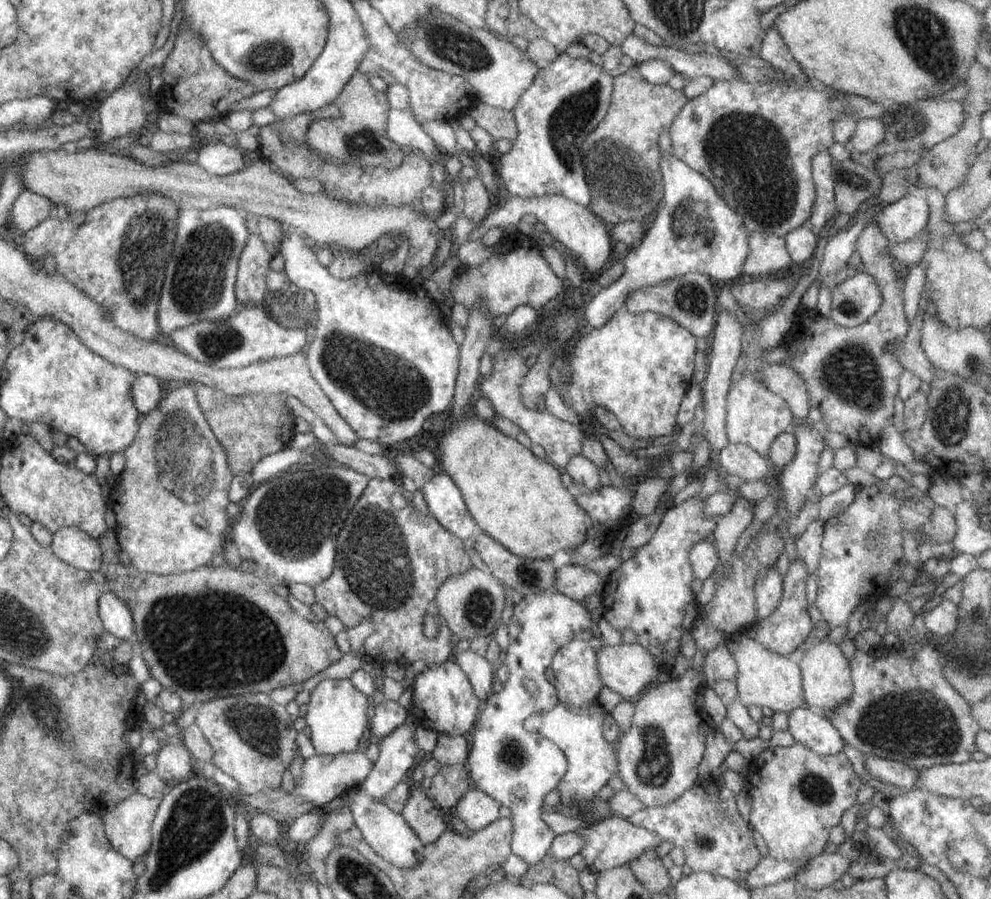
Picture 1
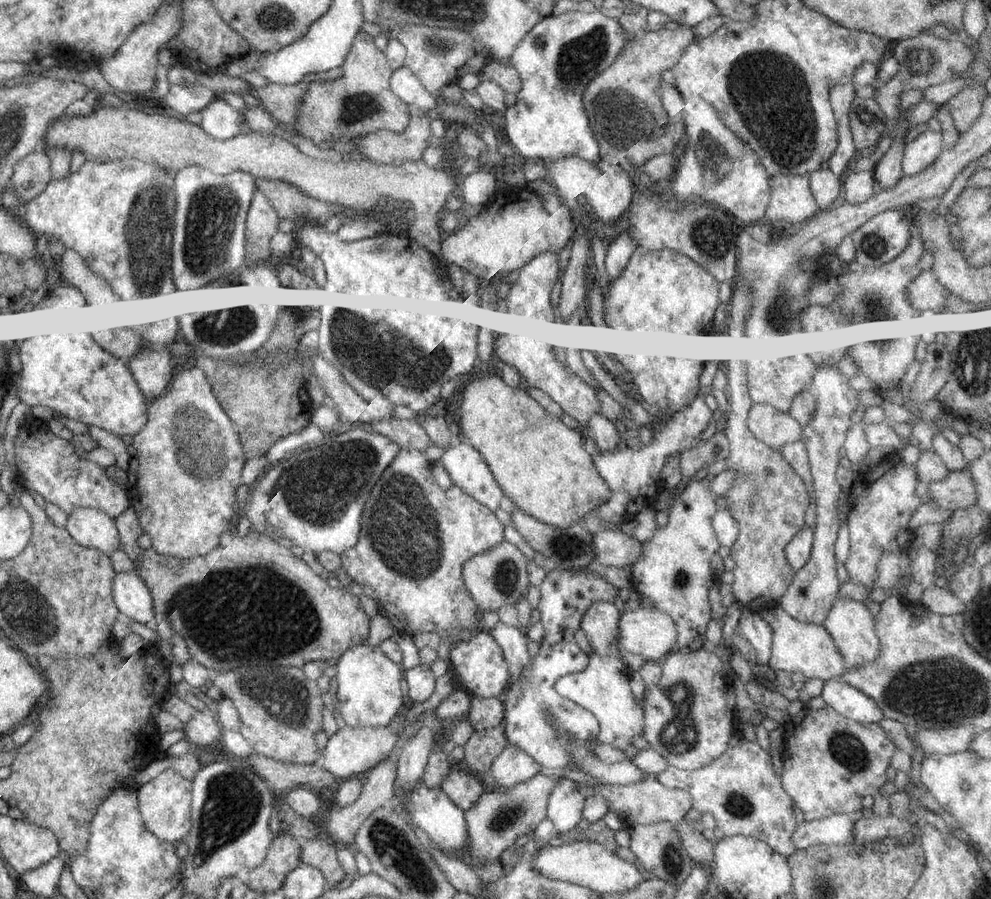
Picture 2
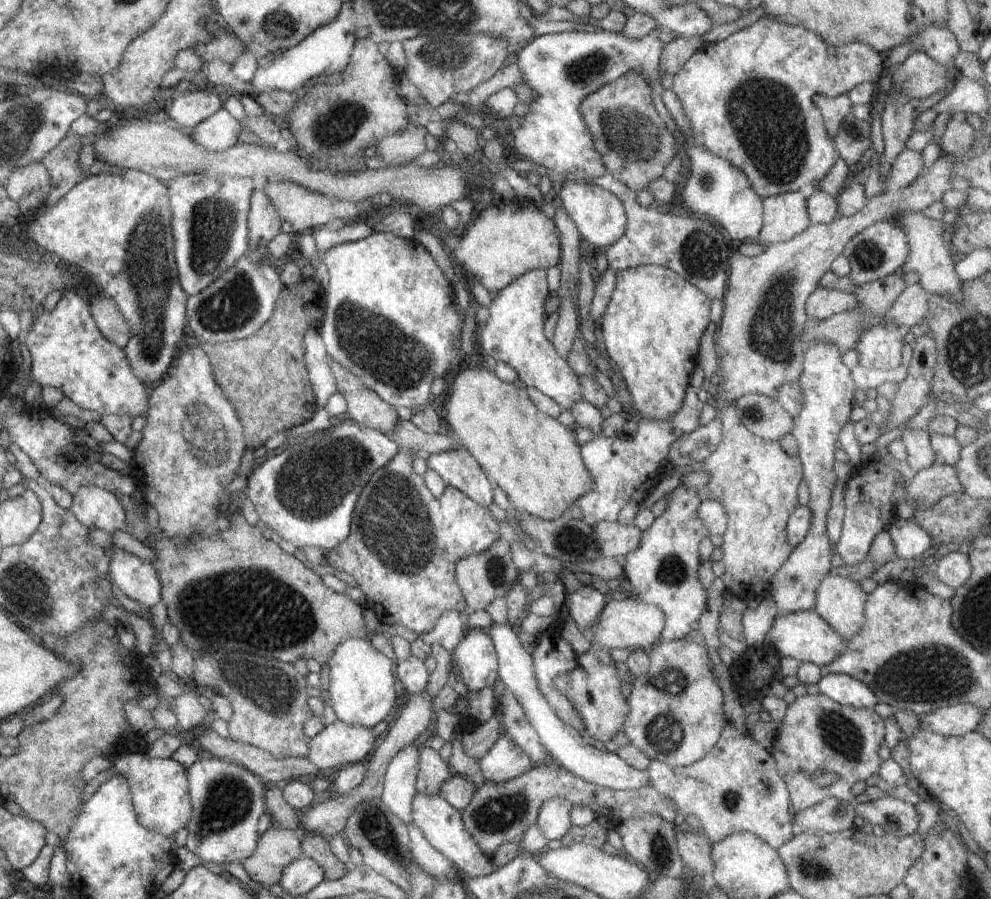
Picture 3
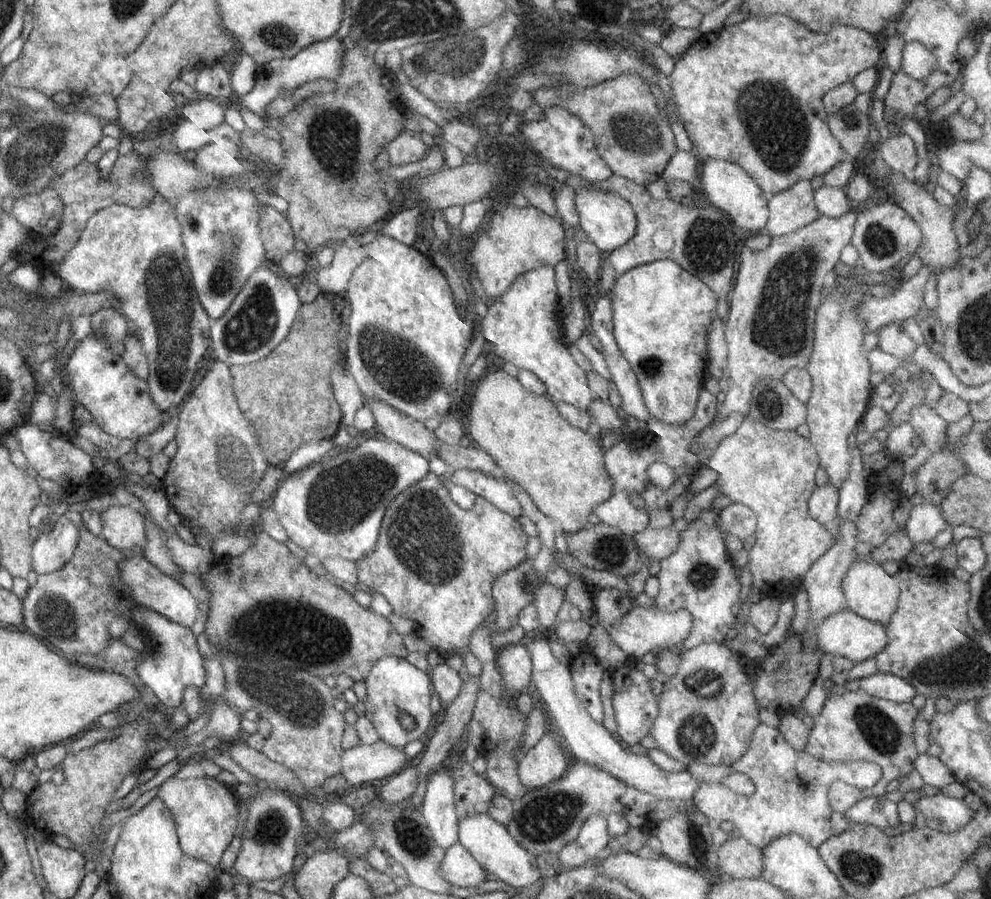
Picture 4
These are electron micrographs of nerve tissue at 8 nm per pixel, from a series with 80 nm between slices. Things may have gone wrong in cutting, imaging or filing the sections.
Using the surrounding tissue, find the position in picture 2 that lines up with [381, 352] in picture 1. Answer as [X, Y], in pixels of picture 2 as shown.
[393, 329]

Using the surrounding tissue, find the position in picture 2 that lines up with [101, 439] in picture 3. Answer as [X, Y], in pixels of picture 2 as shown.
[95, 452]

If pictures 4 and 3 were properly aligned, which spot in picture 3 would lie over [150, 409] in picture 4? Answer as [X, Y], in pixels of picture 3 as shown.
[123, 383]

